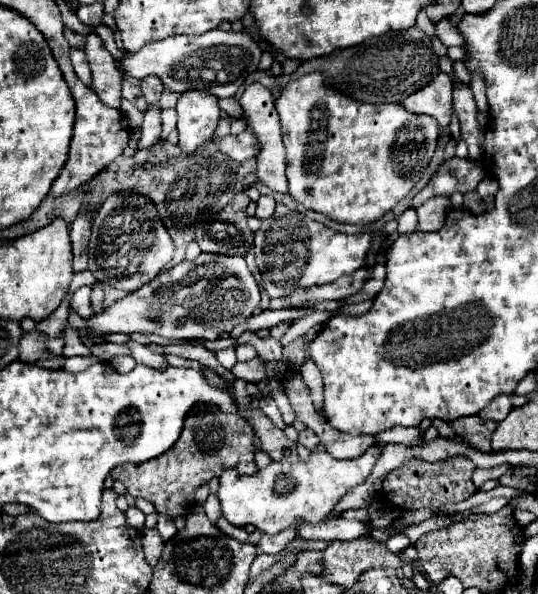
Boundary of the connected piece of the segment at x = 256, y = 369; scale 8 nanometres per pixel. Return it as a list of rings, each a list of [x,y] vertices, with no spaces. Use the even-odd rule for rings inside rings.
[[[257,357],[248,362],[236,362],[230,372],[246,382],[258,382],[266,377],[264,363]]]

